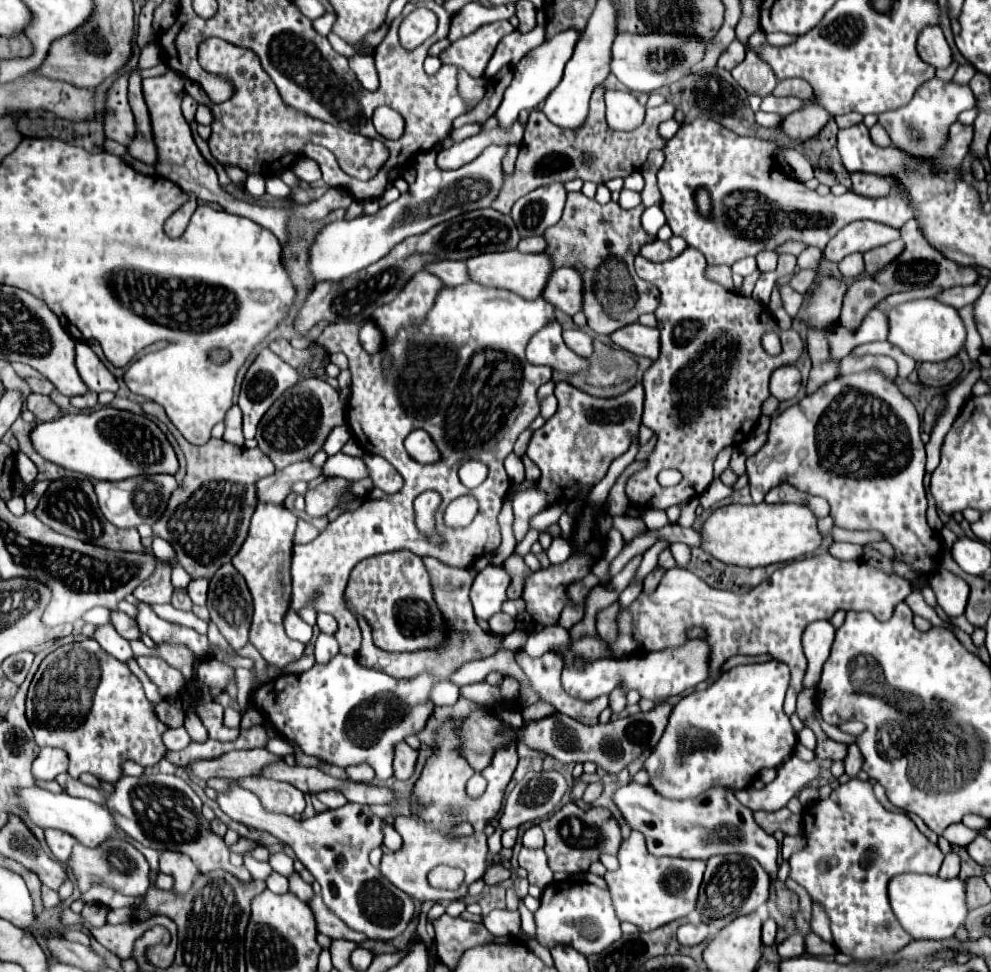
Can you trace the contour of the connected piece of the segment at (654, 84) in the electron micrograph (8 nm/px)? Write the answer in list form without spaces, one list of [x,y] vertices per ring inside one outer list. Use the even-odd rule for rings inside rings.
[[[620,34],[612,44],[610,74],[614,74],[626,88],[636,92],[654,92],[662,86],[670,86],[680,80],[690,66],[702,60],[706,42],[700,40],[680,40],[680,36],[630,36]],[[658,60],[658,66],[656,66]]]

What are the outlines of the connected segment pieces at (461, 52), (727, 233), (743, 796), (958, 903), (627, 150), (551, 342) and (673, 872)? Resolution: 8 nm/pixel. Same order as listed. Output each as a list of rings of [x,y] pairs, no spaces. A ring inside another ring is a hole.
[[[508,20],[493,22],[480,27],[472,36],[460,38],[440,54],[442,64],[454,64],[466,70],[472,78],[482,78],[484,70],[494,54],[496,44],[502,36],[510,34],[512,24]]]
[[[698,118],[690,124],[680,126],[676,136],[668,140],[662,150],[666,160],[658,172],[658,190],[662,194],[662,210],[666,214],[668,226],[676,236],[684,238],[688,246],[698,248],[706,256],[706,262],[710,266],[722,266],[722,264],[732,266],[740,258],[756,256],[762,250],[774,250],[776,246],[788,240],[800,240],[824,250],[830,238],[840,228],[844,228],[854,220],[874,220],[874,222],[888,224],[892,228],[902,228],[912,218],[912,210],[896,194],[890,194],[880,200],[868,200],[864,196],[856,196],[854,192],[822,198],[798,179],[786,176],[782,170],[776,168],[773,158],[776,144],[752,136],[738,136],[732,130],[724,128],[722,124],[716,124],[714,120]],[[696,200],[710,200],[710,212],[708,210],[704,212]]]
[[[790,754],[778,766],[778,776],[774,782],[766,784],[762,790],[736,790],[734,796],[750,810],[776,812],[784,808],[792,796],[810,786],[818,774],[820,766],[816,760],[804,762],[796,754]]]
[[[900,874],[888,884],[890,906],[912,938],[920,940],[946,940],[954,938],[958,928],[966,924],[968,904],[966,904],[966,882],[960,878],[944,880],[940,876],[928,874]]]
[[[598,86],[596,92],[592,94],[588,122],[580,130],[562,130],[562,128],[554,126],[542,114],[542,110],[530,112],[530,120],[528,120],[528,126],[524,132],[524,140],[520,144],[520,154],[516,160],[514,176],[506,176],[504,192],[502,192],[500,200],[496,200],[496,204],[492,204],[492,208],[496,208],[498,212],[504,212],[504,214],[510,214],[510,208],[514,206],[514,202],[518,198],[522,198],[524,194],[528,194],[540,186],[548,186],[554,182],[568,182],[568,180],[580,178],[580,180],[592,180],[592,182],[604,184],[618,176],[624,178],[624,176],[632,174],[634,170],[642,168],[650,150],[664,146],[664,140],[658,136],[658,124],[664,120],[670,120],[674,116],[674,112],[676,112],[674,104],[666,102],[658,108],[648,108],[644,122],[636,130],[616,132],[606,124],[604,92],[606,92],[606,88]]]
[[[558,322],[548,324],[532,336],[526,348],[526,358],[530,364],[550,366],[566,374],[584,374],[590,370],[590,362],[576,352],[572,352],[562,340],[562,328]]]
[[[638,830],[622,840],[618,850],[620,868],[606,872],[604,880],[612,894],[616,916],[622,922],[636,924],[642,932],[652,932],[676,918],[688,916],[696,906],[698,888],[706,868],[704,860],[684,860],[684,858],[654,858],[648,854],[644,836]]]

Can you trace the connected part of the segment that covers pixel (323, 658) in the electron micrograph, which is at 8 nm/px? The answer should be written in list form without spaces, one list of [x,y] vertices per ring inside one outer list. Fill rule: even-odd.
[[[320,634],[316,640],[316,662],[328,662],[338,652],[338,642],[332,634]]]

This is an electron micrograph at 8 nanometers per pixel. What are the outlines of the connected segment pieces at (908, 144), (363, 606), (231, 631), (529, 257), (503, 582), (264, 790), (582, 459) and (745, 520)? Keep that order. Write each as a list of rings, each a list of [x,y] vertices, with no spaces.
[[[932,78],[916,90],[910,104],[898,108],[896,112],[880,114],[878,122],[888,130],[892,144],[896,144],[898,148],[916,152],[916,156],[936,156],[936,152],[940,152],[940,144],[944,144],[944,132],[948,132],[948,124],[954,124],[958,114],[970,108],[974,108],[974,96],[968,86]]]
[[[408,550],[378,554],[362,560],[350,574],[346,596],[352,606],[366,616],[372,626],[374,644],[388,652],[442,650],[448,640],[448,620],[438,608],[430,584],[430,576],[420,556]]]
[[[224,564],[224,568],[220,568],[216,576],[212,576],[208,590],[208,610],[210,620],[218,626],[220,634],[228,640],[234,650],[240,650],[248,642],[248,628],[252,620],[252,596],[246,588],[244,578],[240,576],[240,572],[236,572],[232,564]]]
[[[504,250],[504,252],[472,256],[472,260],[466,260],[466,264],[468,264],[468,270],[472,272],[474,282],[484,284],[484,286],[494,286],[494,288],[506,288],[526,300],[536,300],[538,296],[542,296],[548,284],[548,278],[554,270],[554,262],[546,252],[522,254],[520,250]]]
[[[486,566],[474,580],[472,584],[472,590],[470,590],[470,600],[472,600],[472,606],[474,606],[474,614],[482,620],[490,620],[494,614],[500,614],[502,612],[502,604],[508,600],[508,590],[510,586],[510,576],[504,572],[504,568],[500,566]]]
[[[270,778],[238,780],[238,782],[244,784],[244,788],[252,788],[252,792],[260,796],[264,808],[272,812],[284,812],[288,816],[294,816],[294,814],[302,814],[304,810],[304,794],[288,782],[278,782]]]
[[[560,382],[554,388],[554,396],[558,398],[556,414],[532,434],[526,450],[526,456],[540,468],[542,476],[532,488],[512,494],[512,532],[516,542],[522,542],[530,530],[530,520],[536,514],[550,508],[552,504],[570,504],[584,488],[598,484],[606,476],[612,460],[630,448],[632,438],[640,428],[644,404],[642,384],[634,386],[618,398],[600,400],[572,388],[566,382]]]
[[[728,504],[710,514],[702,528],[702,550],[712,554],[724,564],[758,568],[768,564],[792,562],[812,554],[822,544],[818,518],[804,504]]]

